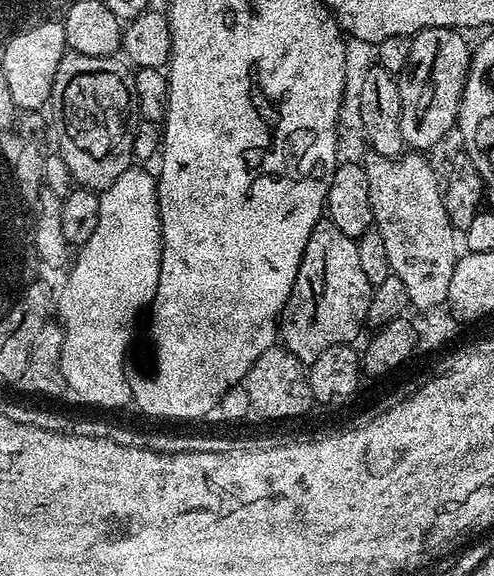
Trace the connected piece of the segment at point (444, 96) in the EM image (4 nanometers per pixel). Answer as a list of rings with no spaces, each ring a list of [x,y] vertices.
[[[424,28],[424,29],[422,29],[422,31],[415,33],[415,35],[413,35],[411,37],[412,49],[410,50],[410,62],[408,63],[408,65],[406,65],[406,67],[404,67],[404,70],[410,70],[409,64],[420,64],[420,68],[418,68],[418,70],[422,70],[422,64],[424,64],[424,62],[426,62],[426,70],[430,70],[430,66],[436,67],[437,70],[444,70],[444,67],[446,67],[448,64],[448,84],[443,84],[443,82],[428,82],[428,84],[426,84],[426,92],[424,92],[424,94],[428,94],[428,96],[400,96],[400,125],[402,126],[402,138],[404,139],[405,145],[407,145],[407,147],[409,149],[424,150],[424,149],[420,149],[420,148],[432,148],[435,146],[436,143],[439,142],[440,139],[443,138],[444,135],[447,134],[448,131],[451,130],[451,128],[453,131],[453,129],[455,129],[457,127],[458,121],[460,119],[460,99],[462,98],[462,94],[464,93],[464,83],[466,82],[466,78],[468,77],[468,63],[470,63],[472,60],[472,52],[470,51],[470,44],[469,44],[469,48],[468,48],[467,42],[464,41],[463,38],[460,36],[463,36],[463,35],[461,35],[461,33],[459,31],[457,31],[457,29],[455,29],[455,28]]]

